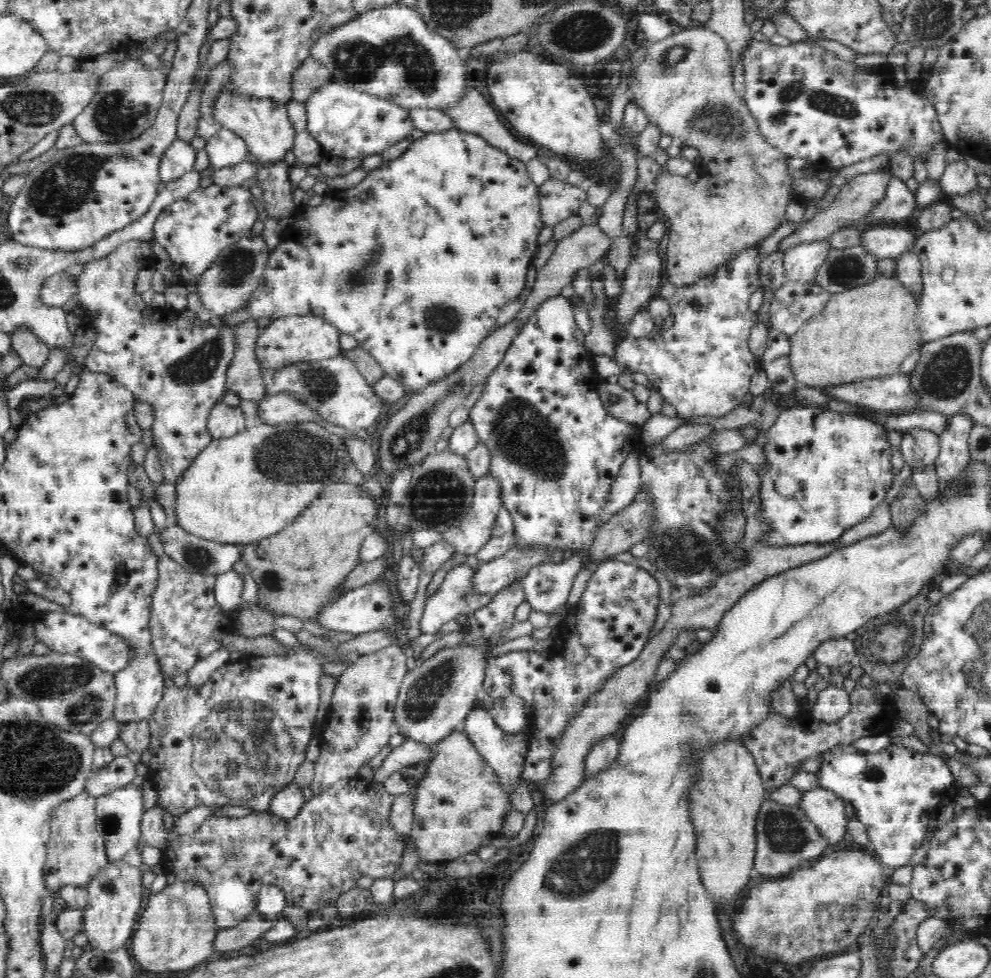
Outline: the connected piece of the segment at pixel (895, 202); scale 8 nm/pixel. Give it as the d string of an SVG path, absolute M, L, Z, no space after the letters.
M892 177L887 187L884 204L874 214L874 218L866 222L866 226L869 227L881 220L901 221L911 216L914 210L916 210L915 196L901 180Z

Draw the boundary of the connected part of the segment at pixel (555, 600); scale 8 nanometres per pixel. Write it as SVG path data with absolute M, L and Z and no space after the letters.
M578 552L559 563L548 562L532 568L520 582L531 610L552 613L562 609L585 563L586 553Z

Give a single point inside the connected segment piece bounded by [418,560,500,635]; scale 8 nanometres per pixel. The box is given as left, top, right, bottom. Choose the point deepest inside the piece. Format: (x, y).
(457, 595)

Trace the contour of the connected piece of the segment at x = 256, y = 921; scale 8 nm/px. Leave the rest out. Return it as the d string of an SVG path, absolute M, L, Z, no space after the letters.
M254 912L232 929L218 930L212 940L212 958L229 959L240 955L241 950L248 950L262 934L274 928L269 918Z

